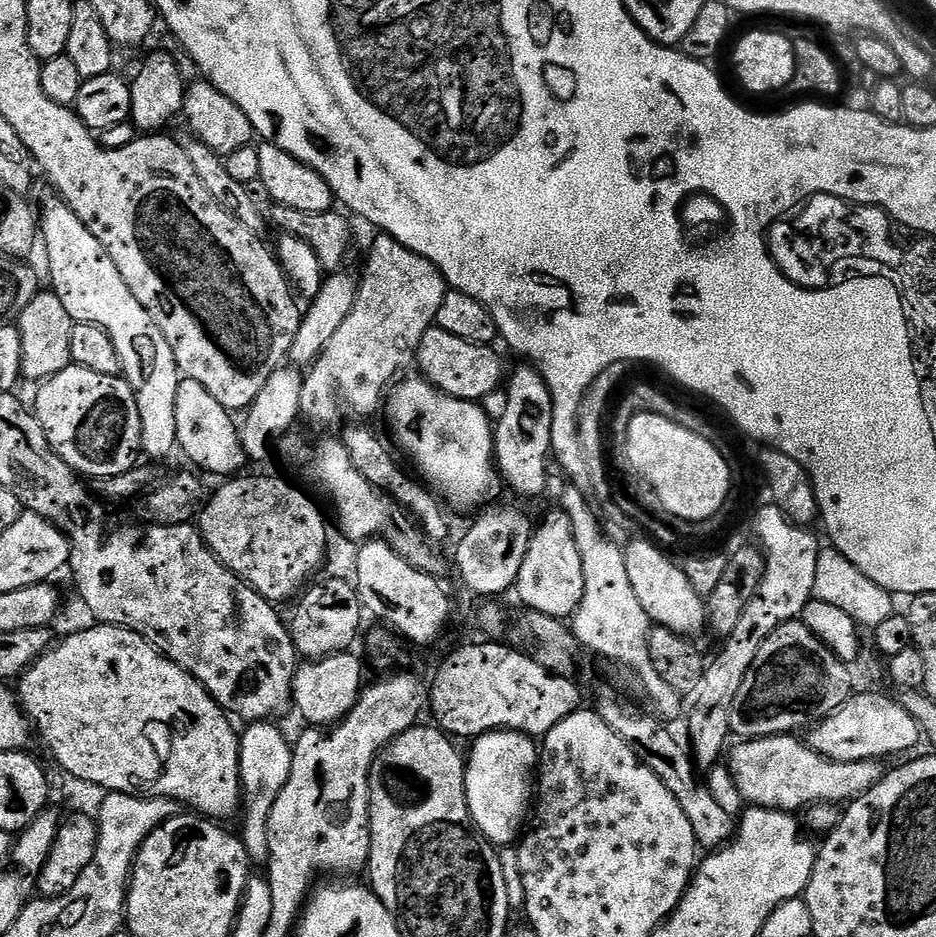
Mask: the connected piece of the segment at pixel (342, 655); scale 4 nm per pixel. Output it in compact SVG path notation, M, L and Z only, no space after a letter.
M355 651L339 652L324 660L301 663L294 674L291 703L296 704L300 716L308 726L331 726L339 724L350 714L362 691L360 684L360 660Z

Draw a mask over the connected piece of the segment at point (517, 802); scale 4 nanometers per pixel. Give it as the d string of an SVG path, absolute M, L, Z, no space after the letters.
M505 730L482 734L475 737L471 744L472 753L467 753L466 756L464 789L472 823L489 844L515 845L521 839L522 829L529 819L530 805L534 800L532 791L534 773L538 768L537 741L522 732Z

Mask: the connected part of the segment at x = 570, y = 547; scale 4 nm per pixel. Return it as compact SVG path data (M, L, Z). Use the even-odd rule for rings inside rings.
M562 510L555 511L546 513L544 521L537 528L535 526L529 535L526 556L522 558L522 570L518 570L514 593L527 611L567 621L576 613L582 600L582 558L574 543L570 518Z

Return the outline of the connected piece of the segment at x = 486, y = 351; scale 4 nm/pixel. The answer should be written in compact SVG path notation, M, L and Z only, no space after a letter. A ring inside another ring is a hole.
M433 326L426 330L426 334L422 334L422 342L416 348L414 364L419 375L438 390L454 398L482 402L502 384L500 360L494 349L495 347L486 344L466 342L466 338L458 338L458 334L446 334L446 330Z

